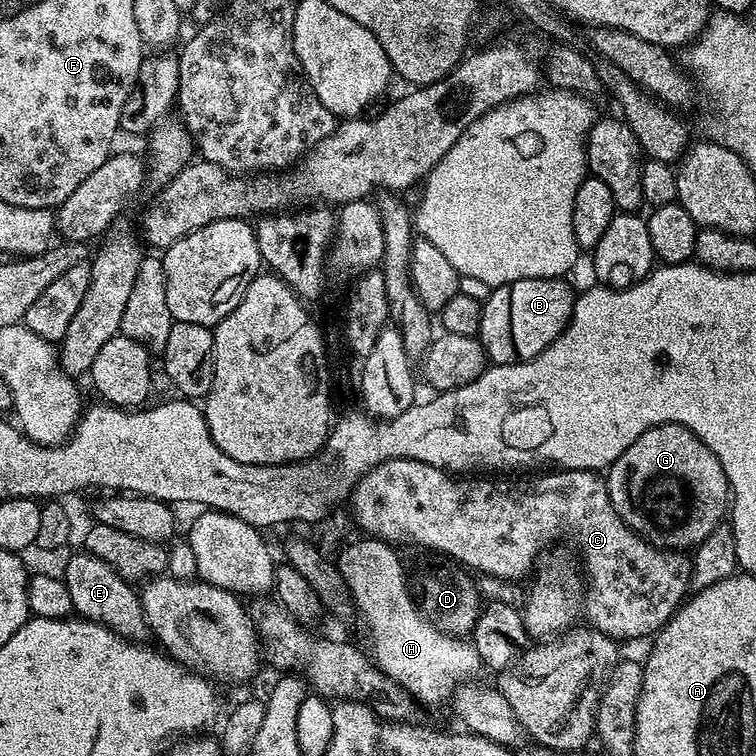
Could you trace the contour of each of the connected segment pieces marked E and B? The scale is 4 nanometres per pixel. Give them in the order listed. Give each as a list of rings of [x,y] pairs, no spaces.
[[[80,550],[77,556],[69,558],[68,565],[65,566],[64,572],[62,571],[62,579],[66,590],[70,590],[73,609],[83,619],[103,624],[121,638],[138,638],[134,636],[145,635],[144,611],[137,589],[132,589],[135,587],[122,579],[110,566],[106,566],[106,562]]]
[[[551,276],[550,278],[526,278],[511,284],[493,287],[490,298],[483,301],[482,318],[486,322],[492,320],[508,320],[508,332],[512,335],[512,348],[516,351],[517,361],[533,360],[542,350],[549,348],[564,333],[572,320],[572,311],[576,305],[577,293],[567,284],[567,279]]]

